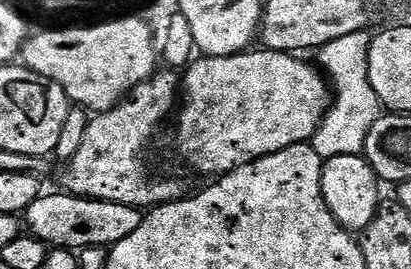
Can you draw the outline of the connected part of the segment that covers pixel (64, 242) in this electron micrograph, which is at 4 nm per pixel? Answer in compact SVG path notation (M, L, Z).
M58 190L52 196L41 194L33 206L25 213L25 228L43 244L52 249L66 248L82 250L85 248L111 249L121 238L129 238L137 226L141 226L144 213L133 206L121 206L117 202L90 200L84 196L72 196Z

